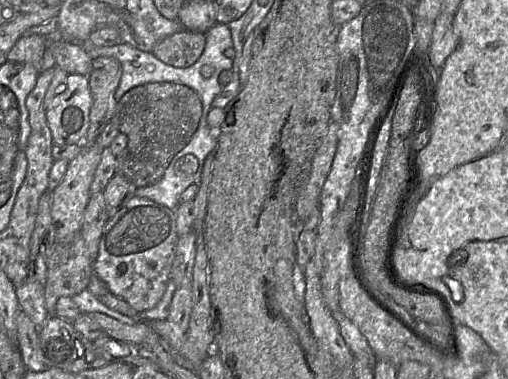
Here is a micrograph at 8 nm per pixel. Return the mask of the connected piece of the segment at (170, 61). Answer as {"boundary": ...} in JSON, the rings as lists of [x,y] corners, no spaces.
{"boundary":[[[182,29],[162,39],[152,53],[167,65],[188,68],[197,62],[205,45],[205,33]]]}

